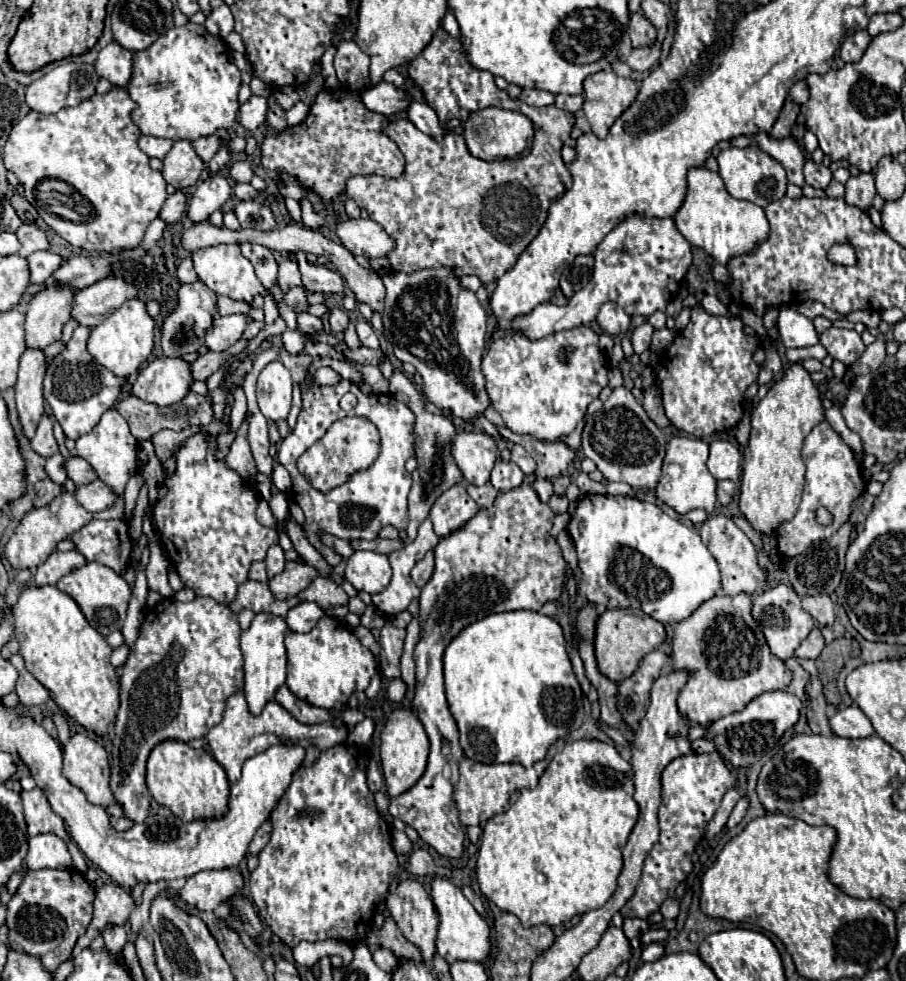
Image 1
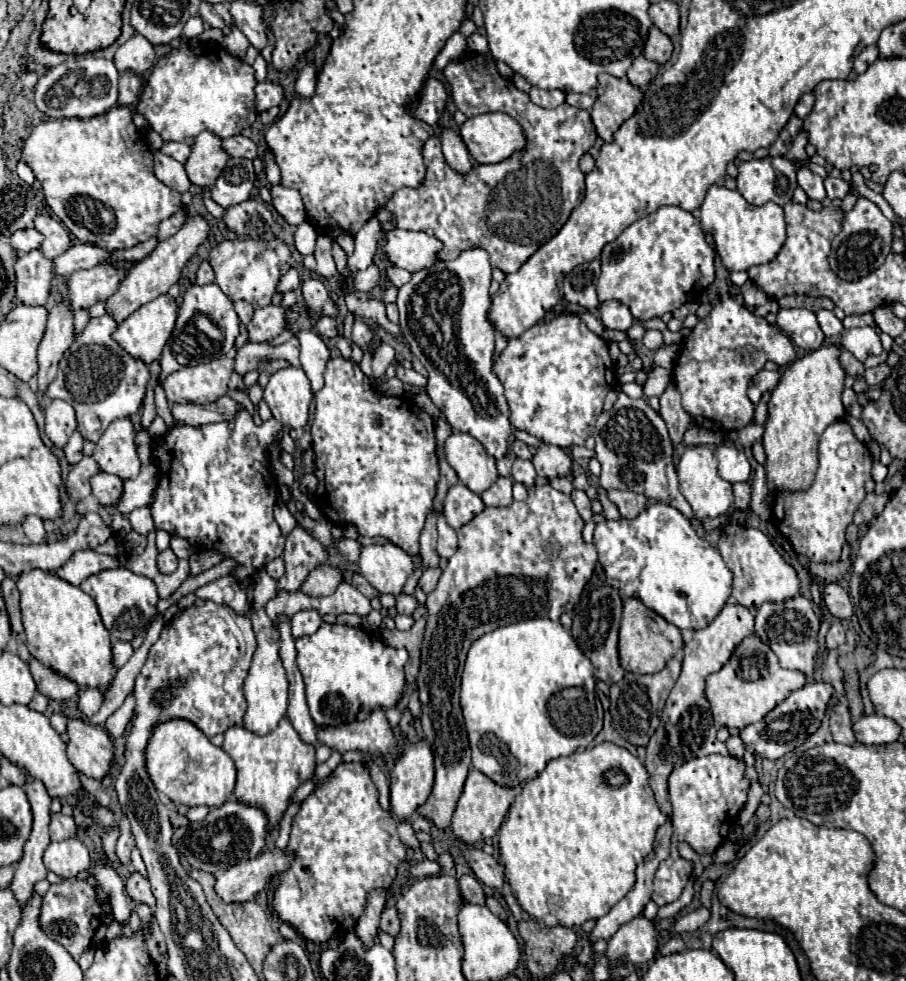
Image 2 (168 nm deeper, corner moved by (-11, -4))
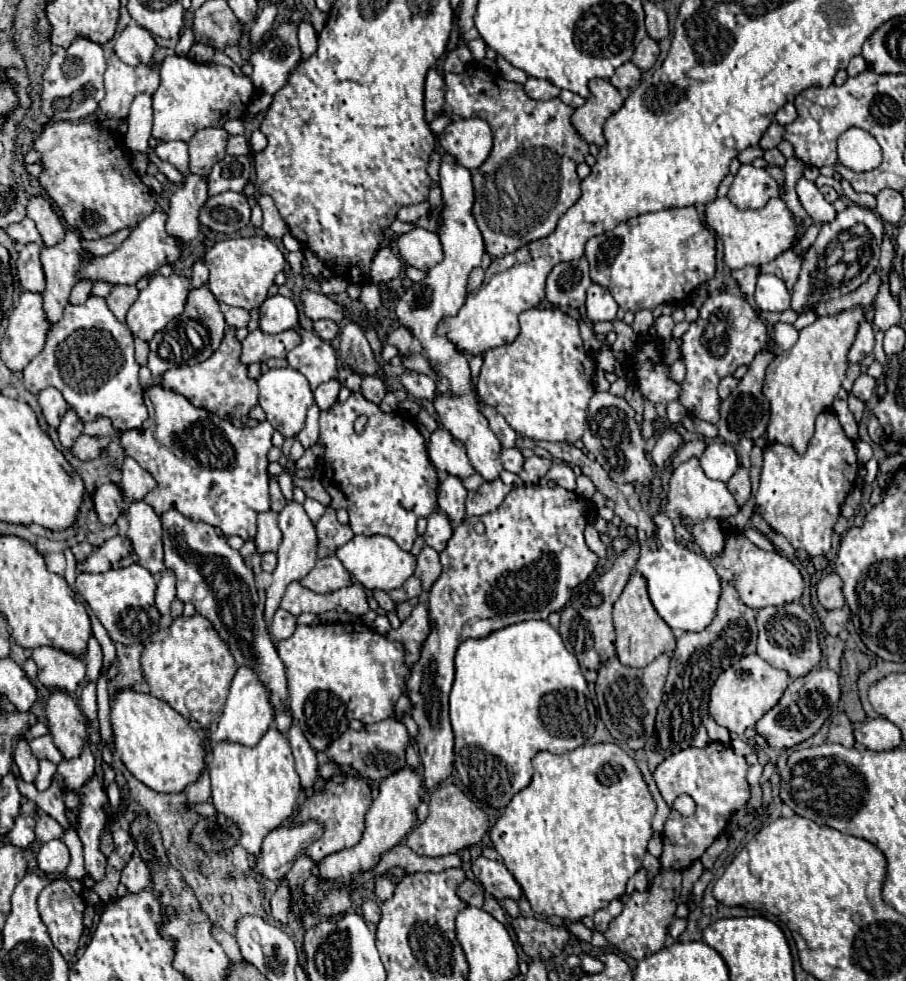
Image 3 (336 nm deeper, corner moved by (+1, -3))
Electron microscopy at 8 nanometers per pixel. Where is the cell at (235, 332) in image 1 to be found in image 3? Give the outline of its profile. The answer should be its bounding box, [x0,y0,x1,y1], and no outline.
[260,297,298,333]

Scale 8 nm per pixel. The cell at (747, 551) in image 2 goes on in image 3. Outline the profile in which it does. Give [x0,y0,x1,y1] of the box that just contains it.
[712,533,806,609]

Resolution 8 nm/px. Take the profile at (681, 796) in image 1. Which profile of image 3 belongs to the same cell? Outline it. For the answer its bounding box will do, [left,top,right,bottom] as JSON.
[652,743,750,869]

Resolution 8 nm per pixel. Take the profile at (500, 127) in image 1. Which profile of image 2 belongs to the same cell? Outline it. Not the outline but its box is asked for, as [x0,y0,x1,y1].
[460,112,526,164]

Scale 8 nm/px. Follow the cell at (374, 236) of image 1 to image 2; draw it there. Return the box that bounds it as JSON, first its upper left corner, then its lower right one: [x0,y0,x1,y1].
[382,228,442,272]

